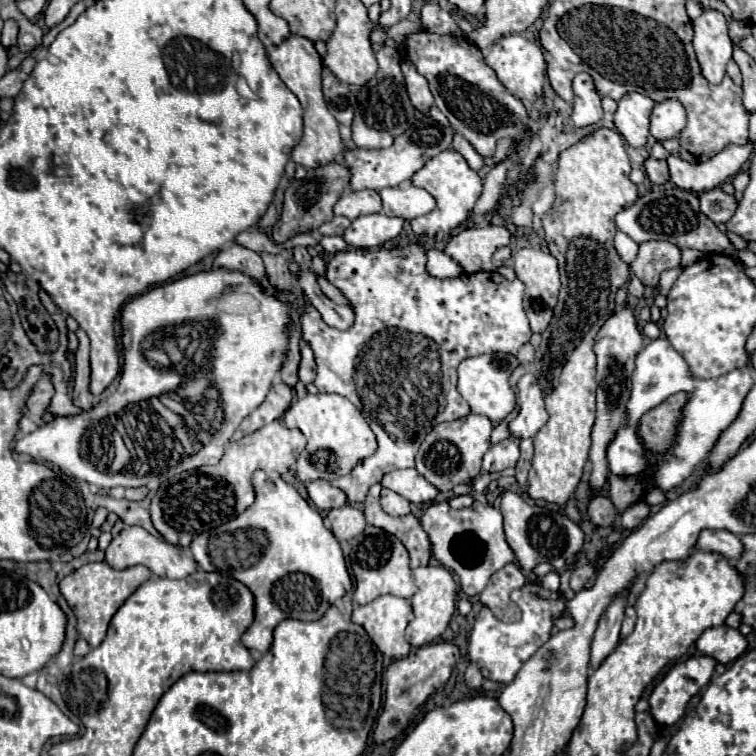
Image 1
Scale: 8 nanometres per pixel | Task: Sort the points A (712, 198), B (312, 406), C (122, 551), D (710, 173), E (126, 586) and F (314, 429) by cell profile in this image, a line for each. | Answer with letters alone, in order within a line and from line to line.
A
B F
C
D
E

